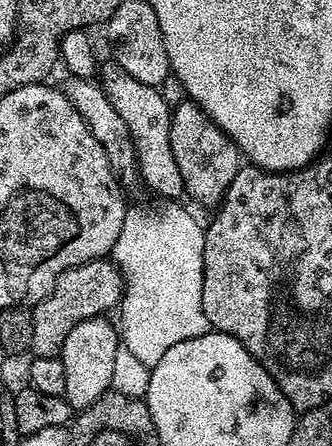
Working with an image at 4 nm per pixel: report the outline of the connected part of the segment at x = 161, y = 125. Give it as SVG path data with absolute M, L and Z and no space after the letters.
M115 64L103 65L100 70L100 85L105 90L112 108L120 112L121 119L128 126L132 136L134 152L138 156L141 177L147 186L155 190L162 200L178 200L187 193L184 177L180 174L176 157L172 156L169 140L169 124L172 109L164 102L159 87L142 84Z

